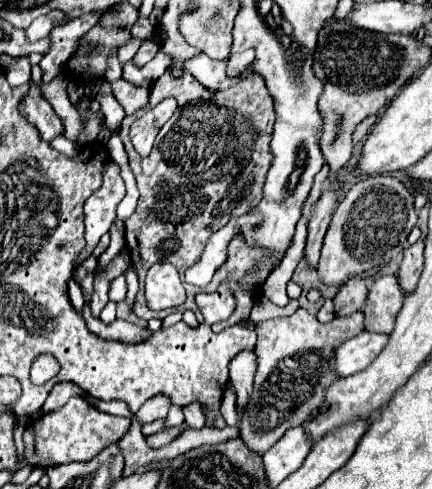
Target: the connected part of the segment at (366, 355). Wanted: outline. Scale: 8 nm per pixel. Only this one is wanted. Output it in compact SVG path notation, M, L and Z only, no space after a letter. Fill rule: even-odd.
M362 331L360 335L344 341L336 349L336 375L338 377L348 377L358 371L364 371L384 349L388 343L388 337L380 337L380 333L368 333Z

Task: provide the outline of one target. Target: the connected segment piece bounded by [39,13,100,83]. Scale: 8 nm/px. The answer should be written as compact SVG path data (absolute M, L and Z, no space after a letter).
M88 13L84 17L70 19L68 25L56 27L50 33L50 39L52 39L50 51L39 63L44 73L44 83L50 83L61 72L62 66L73 54L71 51L76 51L76 43L80 41L80 37L88 33L98 23L98 19L100 19L100 13Z

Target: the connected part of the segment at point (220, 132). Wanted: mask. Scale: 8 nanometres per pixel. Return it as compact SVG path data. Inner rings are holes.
M166 71L152 85L148 105L124 117L120 137L140 189L138 207L124 221L126 249L140 281L134 303L138 317L146 321L152 317L160 319L160 311L152 311L144 299L144 277L154 263L174 263L180 277L184 277L184 271L200 257L212 233L222 229L232 217L240 217L258 205L272 161L270 137L274 121L274 103L260 75L248 75L226 91L210 91L188 71L184 71L180 79L174 79L170 71ZM166 97L176 97L178 109L156 135L150 157L142 159L130 143L128 129L136 117L148 107L156 107Z

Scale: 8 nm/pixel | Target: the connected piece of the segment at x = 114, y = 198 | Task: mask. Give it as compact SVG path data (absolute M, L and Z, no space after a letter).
M110 161L108 163L108 171L104 171L104 185L86 201L84 205L84 213L86 213L86 231L84 231L84 239L86 239L86 249L78 255L78 259L74 261L74 273L72 279L76 281L76 269L92 255L92 249L98 245L100 237L104 233L110 231L110 227L116 221L116 207L118 203L124 199L126 195L126 187L124 187L124 179L120 175L120 167Z

